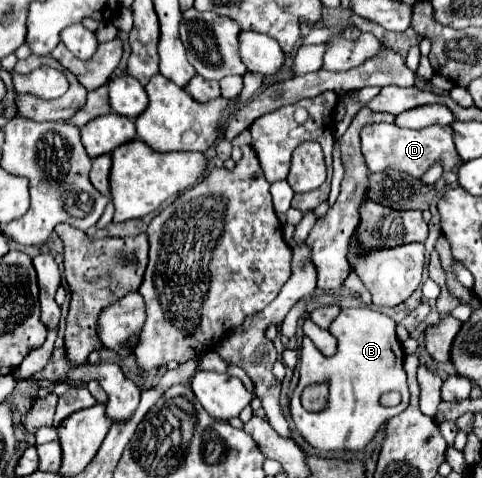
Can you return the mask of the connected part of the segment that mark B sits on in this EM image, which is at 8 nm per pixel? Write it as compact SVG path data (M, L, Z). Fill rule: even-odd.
M342 309L332 321L338 339L338 353L326 359L304 335L300 347L300 379L290 397L290 415L296 431L318 451L362 451L376 431L394 415L408 407L408 383L404 373L404 349L396 337L396 323L374 309ZM326 383L330 387L330 405L322 413L308 413L300 405L300 395L308 385ZM386 391L400 391L402 403L386 409L378 403Z

